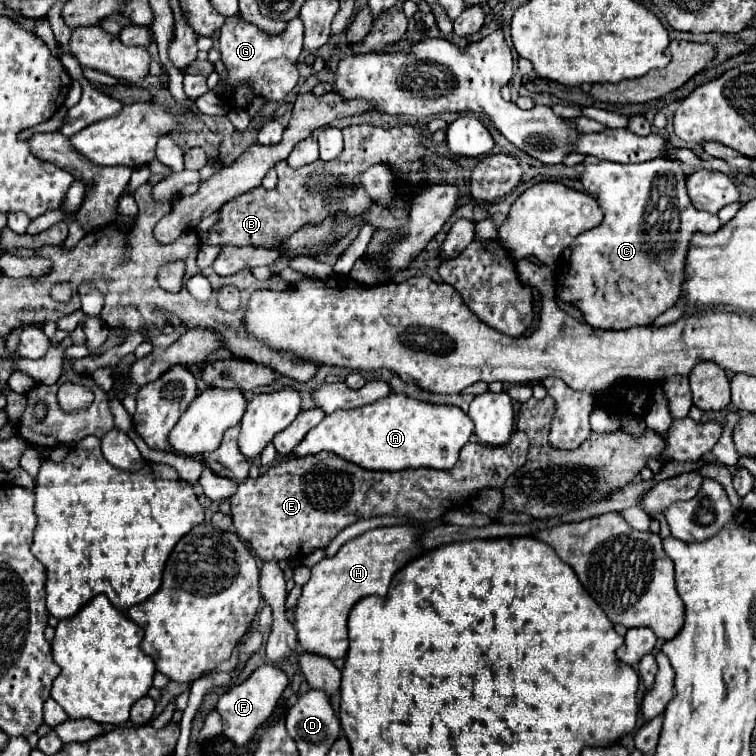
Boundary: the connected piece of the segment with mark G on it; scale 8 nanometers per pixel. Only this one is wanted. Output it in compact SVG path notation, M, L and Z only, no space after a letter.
M239 14L227 18L227 22L221 28L219 34L219 46L221 46L221 60L229 70L229 82L227 92L231 94L239 82L249 80L251 88L259 92L259 96L267 100L281 100L285 98L297 84L299 72L297 72L297 58L303 50L303 22L297 16L289 22L289 28L279 36L263 34L257 26L251 26L245 22Z

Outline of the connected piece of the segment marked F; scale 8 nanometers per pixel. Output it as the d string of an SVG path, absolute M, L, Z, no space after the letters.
M263 664L243 684L227 690L217 702L217 710L223 718L223 734L229 740L233 740L237 746L245 746L247 742L251 742L257 728L263 726L269 720L269 716L273 714L273 710L277 708L287 684L289 684L289 678L279 666Z

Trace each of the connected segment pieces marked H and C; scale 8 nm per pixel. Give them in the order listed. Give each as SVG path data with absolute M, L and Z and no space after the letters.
M413 522L373 528L345 542L333 558L323 558L315 564L311 580L303 586L293 620L303 650L331 660L343 658L349 650L347 618L351 608L365 596L385 596L395 572L427 552L419 544L419 536L421 530L415 528Z
M593 156L587 158L583 166L585 174L581 176L581 184L587 192L595 192L595 198L605 212L605 220L597 228L579 234L567 248L565 258L559 260L557 298L579 308L585 324L595 328L631 328L635 324L651 324L659 314L675 306L681 296L681 286L685 282L683 266L691 236L697 232L713 234L721 228L721 222L715 214L701 212L691 206L679 160L655 158L651 162L627 166Z

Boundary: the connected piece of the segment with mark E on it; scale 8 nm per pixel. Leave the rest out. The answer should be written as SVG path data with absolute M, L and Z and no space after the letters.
M515 430L507 444L487 446L477 442L467 442L461 450L457 464L451 470L435 468L407 468L399 472L375 472L359 468L339 456L315 454L305 458L287 458L267 468L259 478L247 478L239 484L237 492L231 496L231 514L237 534L251 544L253 552L259 558L277 558L289 560L295 556L309 556L313 550L325 548L343 528L355 524L359 518L373 516L395 516L395 518L413 518L419 522L437 520L449 512L455 504L467 502L481 488L501 488L503 482L513 474L513 470L523 466L527 460L527 434Z

